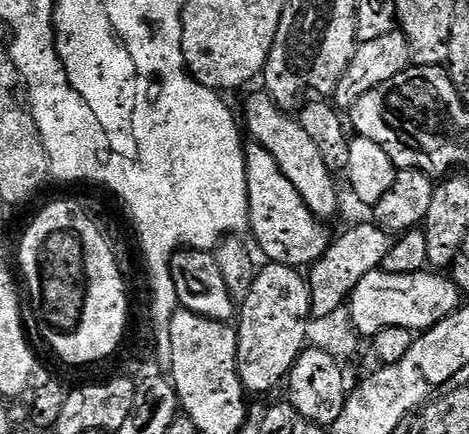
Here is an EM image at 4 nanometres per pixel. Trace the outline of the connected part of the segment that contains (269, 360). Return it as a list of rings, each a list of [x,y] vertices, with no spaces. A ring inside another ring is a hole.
[[[270,262],[266,267],[263,265],[252,284],[252,292],[248,292],[236,314],[238,375],[247,395],[266,394],[278,385],[279,389],[287,381],[290,370],[307,345],[306,322],[310,321],[310,283],[304,277],[303,271],[279,262]]]

